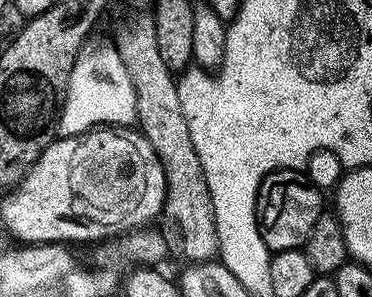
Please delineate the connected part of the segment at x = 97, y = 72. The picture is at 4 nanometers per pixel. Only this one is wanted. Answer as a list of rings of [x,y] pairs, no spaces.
[[[111,44],[85,48],[69,73],[68,90],[58,113],[61,137],[73,137],[102,125],[128,127],[136,121],[136,88]]]

